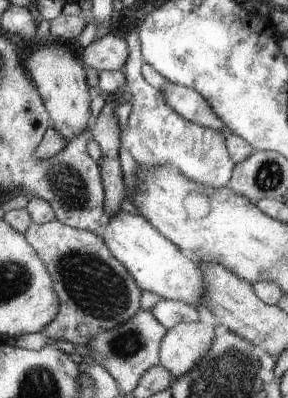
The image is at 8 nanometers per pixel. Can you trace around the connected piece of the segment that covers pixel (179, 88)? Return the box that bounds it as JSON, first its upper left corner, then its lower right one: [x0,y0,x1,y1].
[160,81,228,131]

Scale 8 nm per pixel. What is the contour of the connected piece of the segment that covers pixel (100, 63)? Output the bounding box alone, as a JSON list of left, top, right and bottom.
[80,33,129,71]

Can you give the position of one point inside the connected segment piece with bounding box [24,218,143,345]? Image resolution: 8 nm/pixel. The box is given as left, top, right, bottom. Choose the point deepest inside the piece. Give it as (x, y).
(97, 293)

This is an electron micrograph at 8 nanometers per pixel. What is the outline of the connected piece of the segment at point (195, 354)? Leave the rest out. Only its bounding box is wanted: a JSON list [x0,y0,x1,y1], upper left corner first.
[161,321,216,379]

